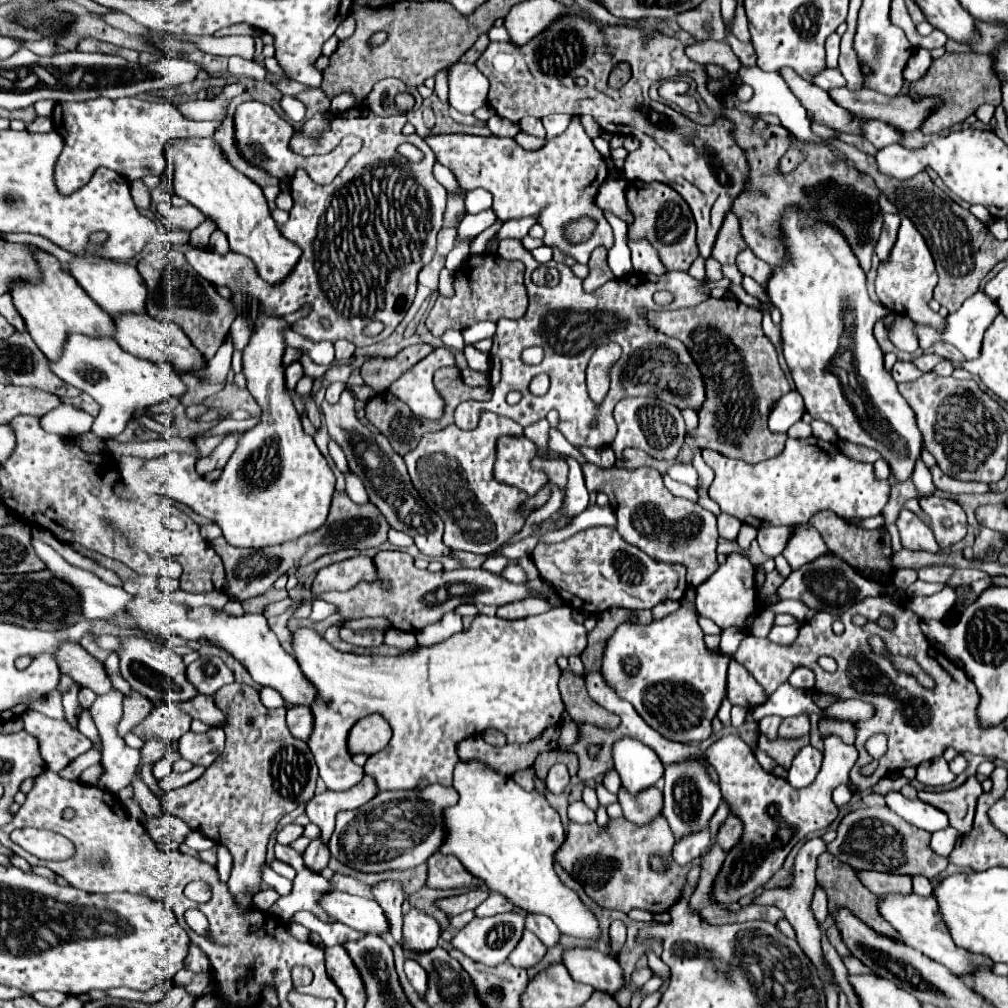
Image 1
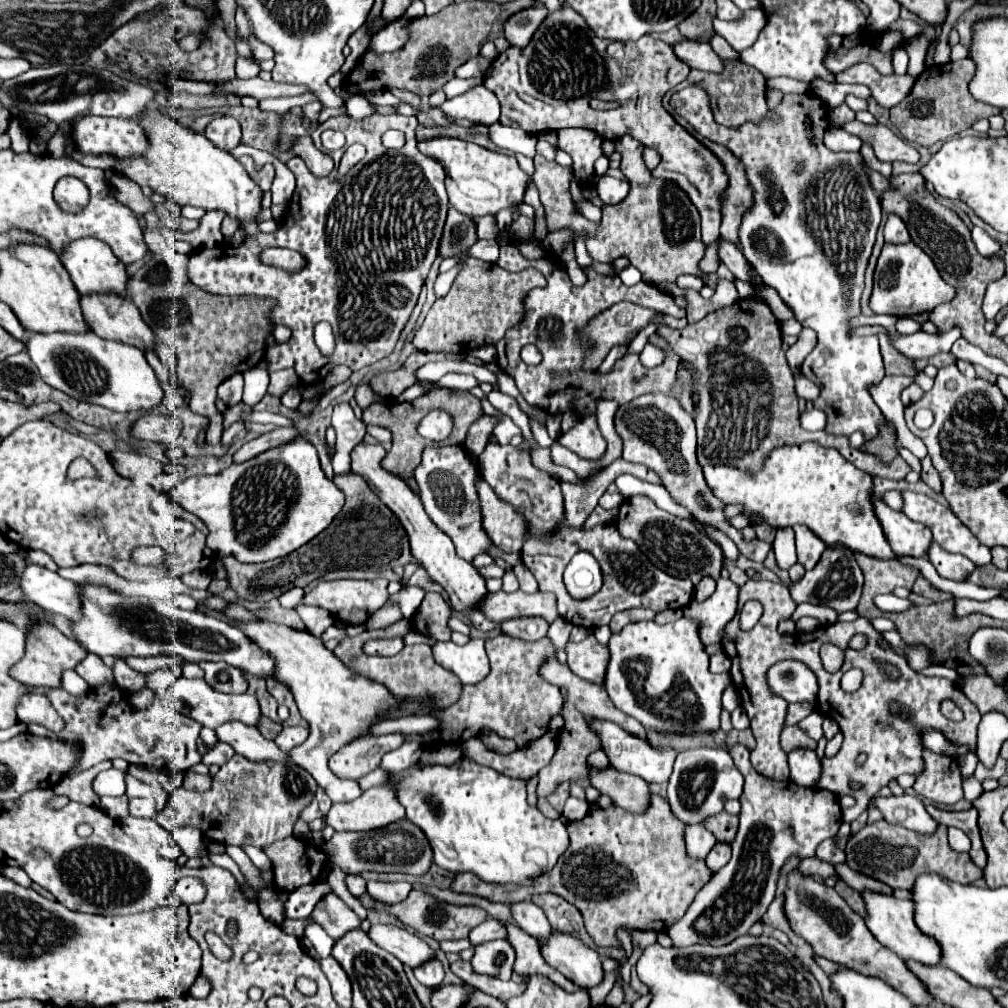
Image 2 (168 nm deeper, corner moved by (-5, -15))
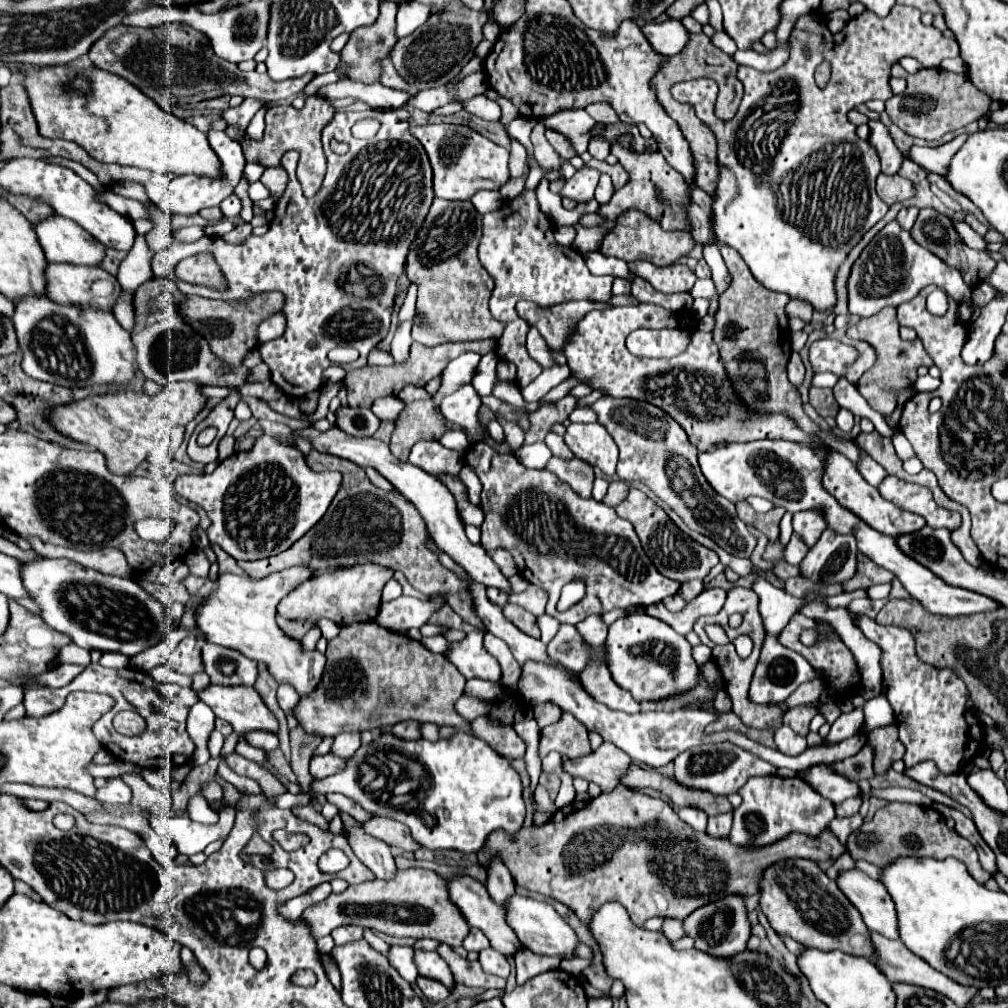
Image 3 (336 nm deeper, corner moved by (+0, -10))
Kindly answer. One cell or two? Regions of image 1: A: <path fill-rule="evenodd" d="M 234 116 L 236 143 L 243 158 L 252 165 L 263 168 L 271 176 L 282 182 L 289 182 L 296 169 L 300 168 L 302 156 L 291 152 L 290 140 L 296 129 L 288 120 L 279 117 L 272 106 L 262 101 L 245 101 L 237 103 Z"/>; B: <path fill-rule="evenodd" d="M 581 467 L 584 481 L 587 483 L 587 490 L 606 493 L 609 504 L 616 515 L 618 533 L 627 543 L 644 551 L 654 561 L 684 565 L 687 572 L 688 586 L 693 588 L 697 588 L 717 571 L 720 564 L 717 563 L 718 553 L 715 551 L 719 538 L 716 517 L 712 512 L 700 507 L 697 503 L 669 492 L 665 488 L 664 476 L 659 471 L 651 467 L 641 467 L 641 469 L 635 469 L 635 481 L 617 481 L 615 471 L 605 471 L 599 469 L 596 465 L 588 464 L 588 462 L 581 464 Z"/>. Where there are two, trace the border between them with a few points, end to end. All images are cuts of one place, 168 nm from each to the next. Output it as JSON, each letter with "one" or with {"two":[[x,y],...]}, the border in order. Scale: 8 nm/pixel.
{"A":"one","B":"one"}

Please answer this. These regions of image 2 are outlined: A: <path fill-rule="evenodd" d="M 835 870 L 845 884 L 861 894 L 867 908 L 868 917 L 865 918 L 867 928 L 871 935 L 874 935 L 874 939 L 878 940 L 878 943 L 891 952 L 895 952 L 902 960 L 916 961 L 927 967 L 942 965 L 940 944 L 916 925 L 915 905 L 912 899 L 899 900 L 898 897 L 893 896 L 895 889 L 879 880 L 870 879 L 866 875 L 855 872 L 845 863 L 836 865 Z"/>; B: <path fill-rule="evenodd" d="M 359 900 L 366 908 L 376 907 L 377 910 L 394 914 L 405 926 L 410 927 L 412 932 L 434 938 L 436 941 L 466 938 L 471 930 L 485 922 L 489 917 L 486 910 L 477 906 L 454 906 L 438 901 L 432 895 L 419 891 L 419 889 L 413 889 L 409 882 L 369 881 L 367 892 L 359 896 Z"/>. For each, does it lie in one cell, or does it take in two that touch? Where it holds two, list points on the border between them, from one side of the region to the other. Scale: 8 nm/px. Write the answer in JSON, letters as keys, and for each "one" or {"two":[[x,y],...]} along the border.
{"A":{"two":[[861,895],[866,890],[892,895]]},"B":{"two":[[413,889],[401,902],[392,906],[375,901],[366,893]]}}

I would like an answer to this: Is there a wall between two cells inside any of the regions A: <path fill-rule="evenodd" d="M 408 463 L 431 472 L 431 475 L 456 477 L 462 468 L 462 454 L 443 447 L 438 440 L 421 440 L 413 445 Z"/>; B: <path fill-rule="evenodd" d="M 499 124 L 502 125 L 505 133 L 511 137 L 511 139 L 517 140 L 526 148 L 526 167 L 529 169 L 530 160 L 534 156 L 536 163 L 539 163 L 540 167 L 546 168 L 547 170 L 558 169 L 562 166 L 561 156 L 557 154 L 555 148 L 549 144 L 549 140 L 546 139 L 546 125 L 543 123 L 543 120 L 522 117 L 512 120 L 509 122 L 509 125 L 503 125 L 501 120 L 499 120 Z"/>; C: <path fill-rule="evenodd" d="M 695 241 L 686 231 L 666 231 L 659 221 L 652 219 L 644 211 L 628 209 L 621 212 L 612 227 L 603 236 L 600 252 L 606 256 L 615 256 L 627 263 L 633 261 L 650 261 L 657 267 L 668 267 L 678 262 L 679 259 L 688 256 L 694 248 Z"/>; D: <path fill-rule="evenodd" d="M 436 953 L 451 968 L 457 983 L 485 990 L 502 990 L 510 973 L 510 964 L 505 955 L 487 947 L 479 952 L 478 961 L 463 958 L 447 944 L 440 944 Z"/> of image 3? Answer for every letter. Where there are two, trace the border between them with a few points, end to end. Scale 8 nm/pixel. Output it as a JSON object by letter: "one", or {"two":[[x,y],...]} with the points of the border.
{"A":"one","B":{"two":[[540,120],[531,129],[532,131],[529,135],[534,155]]},"C":"one","D":{"two":[[478,960],[487,972],[506,979]]}}

